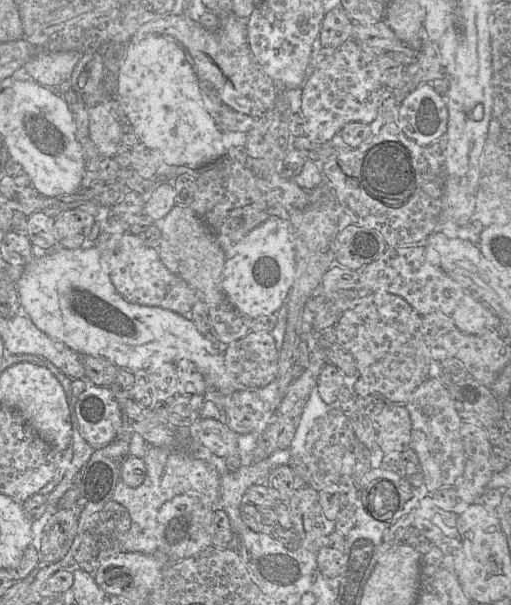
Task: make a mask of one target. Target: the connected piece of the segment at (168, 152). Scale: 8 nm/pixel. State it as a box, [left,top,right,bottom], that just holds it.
[117,36,246,169]

